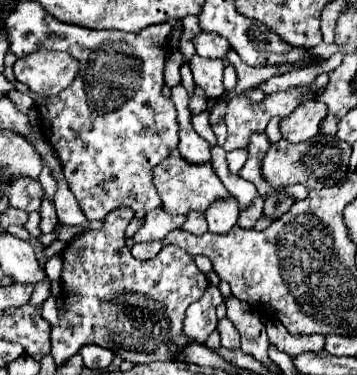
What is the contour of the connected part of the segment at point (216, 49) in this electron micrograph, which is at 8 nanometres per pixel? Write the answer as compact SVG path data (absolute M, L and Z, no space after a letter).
M200 33L194 39L194 47L196 47L196 53L206 59L226 59L226 53L230 51L228 41L224 41L224 37L216 37L212 33L210 35Z

